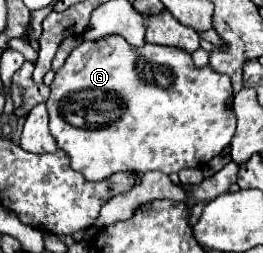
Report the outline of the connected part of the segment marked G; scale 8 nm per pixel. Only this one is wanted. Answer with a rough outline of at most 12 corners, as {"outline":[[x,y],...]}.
{"outline":[[82,42],[50,132],[86,180],[180,172],[236,130],[180,48]]}

